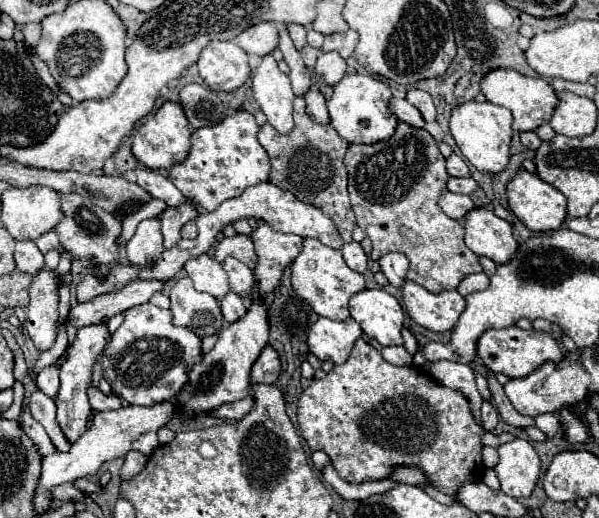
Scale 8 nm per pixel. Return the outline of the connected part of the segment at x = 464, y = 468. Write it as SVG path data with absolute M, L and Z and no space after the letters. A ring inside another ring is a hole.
M363 338L355 342L355 348L345 364L335 366L323 380L313 380L309 388L303 390L297 402L297 418L301 436L307 440L309 448L327 452L345 482L383 480L391 474L393 466L405 464L425 470L437 490L455 494L461 482L477 482L483 476L483 428L475 424L467 398L459 390L439 384L421 368L393 366L385 362L381 352L369 346Z

